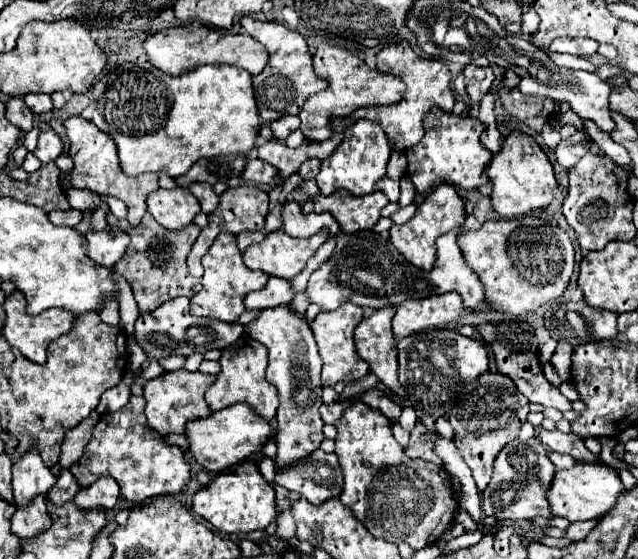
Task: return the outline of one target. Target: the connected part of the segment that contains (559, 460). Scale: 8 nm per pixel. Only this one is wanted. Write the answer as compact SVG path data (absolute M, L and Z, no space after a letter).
M550 451L550 461L554 463L554 467L556 469L570 469L574 463L576 463L576 459L574 457L570 457L570 455L564 455L564 453L552 453Z

